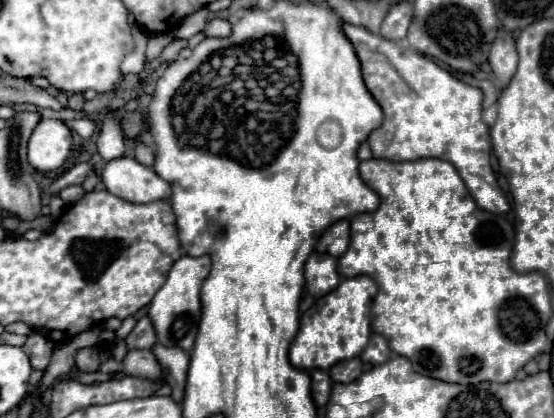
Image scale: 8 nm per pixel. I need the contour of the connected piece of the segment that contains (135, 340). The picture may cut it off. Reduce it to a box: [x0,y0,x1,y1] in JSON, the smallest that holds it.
[126,316,156,350]

